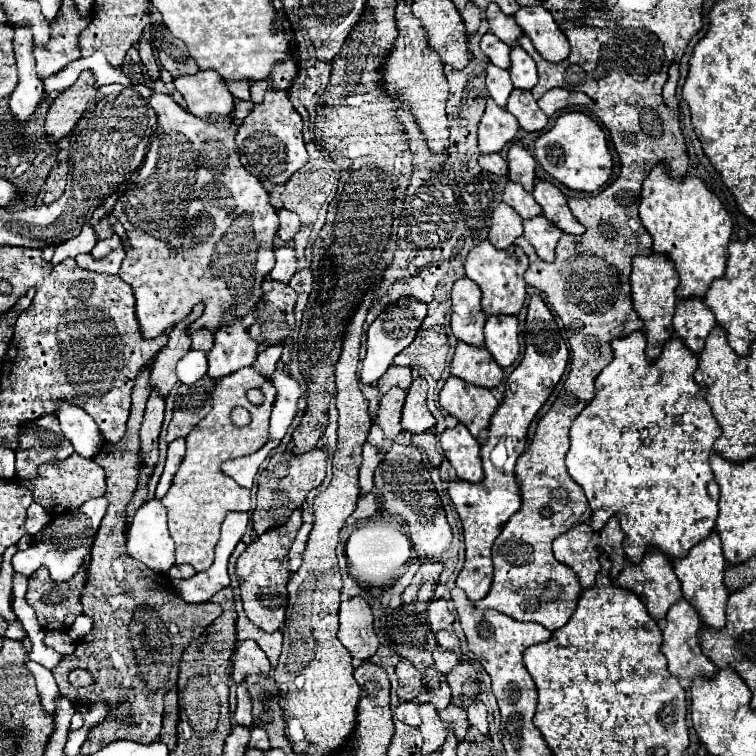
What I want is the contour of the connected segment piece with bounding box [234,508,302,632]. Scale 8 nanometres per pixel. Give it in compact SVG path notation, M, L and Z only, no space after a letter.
M296 508L286 524L276 526L276 528L260 534L256 540L252 540L236 562L234 572L236 572L238 584L240 584L240 596L242 596L244 612L248 616L248 620L254 622L264 632L274 632L284 622L286 598L288 598L286 582L290 578L288 550L290 550L290 544L292 544L300 526L302 526L302 510Z

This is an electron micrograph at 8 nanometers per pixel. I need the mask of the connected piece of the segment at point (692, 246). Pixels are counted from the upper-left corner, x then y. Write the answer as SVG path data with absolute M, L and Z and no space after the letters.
M664 162L656 164L642 184L640 220L654 240L654 250L666 252L678 270L678 298L704 296L710 282L724 274L726 244L732 236L732 218L702 178L690 174L674 178Z

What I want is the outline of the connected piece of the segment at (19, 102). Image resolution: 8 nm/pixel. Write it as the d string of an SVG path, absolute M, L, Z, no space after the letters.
M14 26L14 52L16 52L16 66L18 66L18 86L10 96L10 112L18 126L24 126L26 120L36 112L38 104L44 96L44 86L36 76L34 56L32 56L32 32Z

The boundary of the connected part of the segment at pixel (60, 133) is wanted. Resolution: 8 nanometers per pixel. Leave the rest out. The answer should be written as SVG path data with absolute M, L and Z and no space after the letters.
M82 72L78 80L64 90L56 100L50 104L50 110L46 114L44 130L46 138L52 142L58 142L64 138L74 124L82 118L88 102L96 96L96 82L90 72Z

